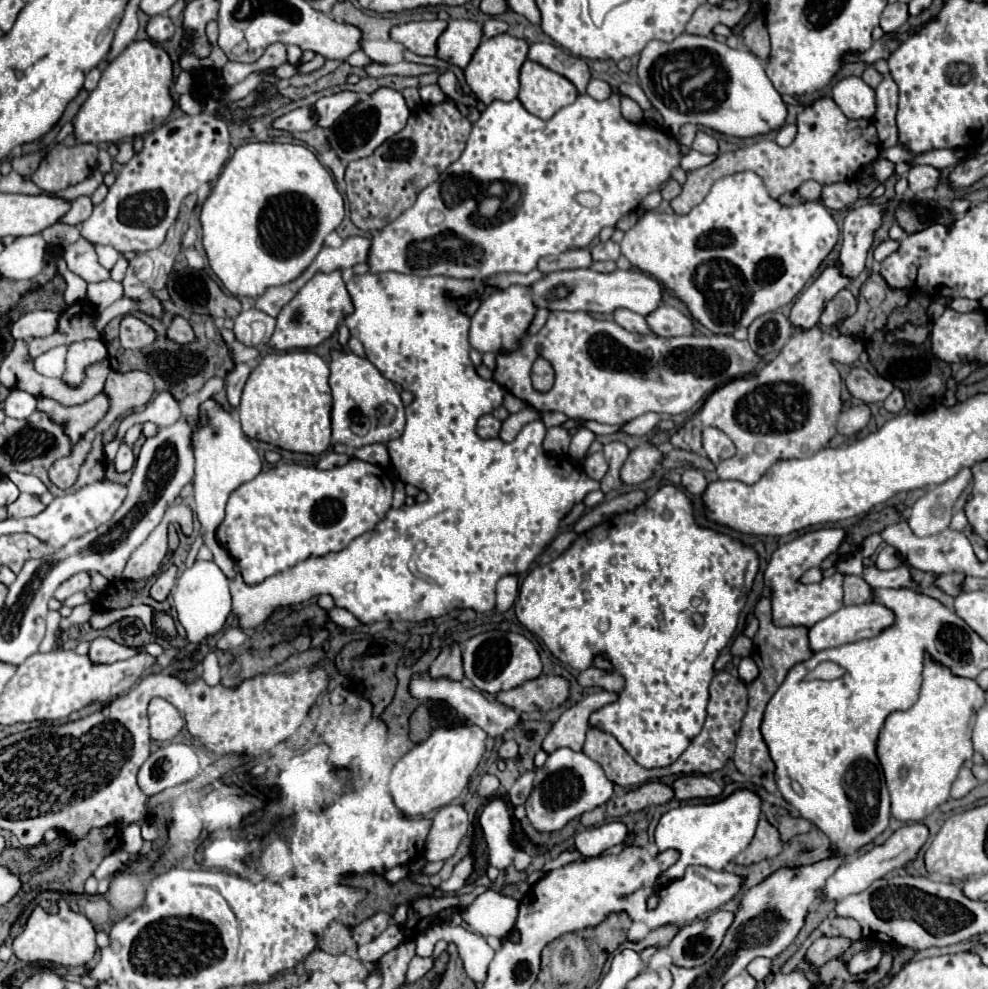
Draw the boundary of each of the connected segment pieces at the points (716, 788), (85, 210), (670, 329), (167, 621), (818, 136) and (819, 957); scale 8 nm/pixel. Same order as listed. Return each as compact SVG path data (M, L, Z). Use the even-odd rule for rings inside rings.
M684 775L672 785L676 799L708 799L708 797L718 797L724 787L716 781L712 781L706 775Z
M74 199L74 201L72 201L72 211L68 211L68 213L60 219L60 223L74 223L74 225L78 225L78 223L82 223L82 221L90 215L90 211L92 211L92 203L80 205L80 199Z
M662 305L654 315L646 317L650 329L660 337L678 337L678 335L694 335L694 325L688 315L682 311Z
M156 613L156 615L154 615L154 621L156 621L156 627L158 627L162 633L166 633L166 635L170 635L170 637L176 635L174 619L172 619L168 613Z
M830 97L818 99L812 107L806 107L798 115L796 123L798 135L794 143L788 147L778 147L774 141L762 139L754 145L748 145L746 149L722 153L714 163L690 171L682 187L682 193L670 201L674 213L690 213L698 203L702 203L714 181L738 171L754 171L764 181L770 197L778 199L782 193L796 191L808 179L814 179L820 185L854 181L858 177L858 171L864 169L870 161L874 161L880 153L880 139L876 135L876 127L872 125L872 121L846 119L846 115Z
M820 937L808 949L806 959L812 963L812 969L818 971L826 961L840 957L848 947L850 947L850 941L844 937Z

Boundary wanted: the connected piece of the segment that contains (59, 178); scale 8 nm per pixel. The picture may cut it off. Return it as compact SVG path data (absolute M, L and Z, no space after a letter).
M56 145L32 173L32 181L44 191L62 191L84 181L96 167L96 145Z

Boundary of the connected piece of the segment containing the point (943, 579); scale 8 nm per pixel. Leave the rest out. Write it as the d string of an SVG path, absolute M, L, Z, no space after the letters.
M946 573L946 575L940 575L938 577L938 587L942 591L946 591L948 595L956 597L960 593L960 585L962 585L962 579L964 579L964 573Z

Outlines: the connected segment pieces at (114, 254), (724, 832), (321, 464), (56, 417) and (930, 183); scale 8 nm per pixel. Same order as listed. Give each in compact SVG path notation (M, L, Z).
M94 245L94 249L98 253L100 265L104 265L106 269L112 269L114 263L118 261L118 257L120 257L120 253L114 247L108 247L108 245Z
M736 791L728 799L722 799L718 803L702 803L702 805L680 805L676 809L666 811L660 817L660 823L654 831L654 841L658 845L658 851L676 849L680 853L680 859L662 871L656 879L656 891L648 897L648 909L656 909L660 903L660 897L656 895L660 889L668 887L672 881L682 879L688 865L706 865L714 871L724 869L734 857L748 847L750 839L754 837L758 819L760 819L760 797L752 791Z
M324 453L320 459L318 459L318 463L316 463L316 467L318 469L334 469L334 467L340 467L340 465L346 465L350 461L350 455L338 455L338 453Z
M96 395L94 399L90 399L90 403L78 407L62 407L52 399L40 397L38 411L44 411L50 421L64 427L64 433L70 437L72 443L76 443L78 437L94 427L94 423L98 423L98 419L102 419L102 415L106 413L106 395Z
M916 165L908 171L908 185L914 193L934 187L938 183L938 171L930 165Z

